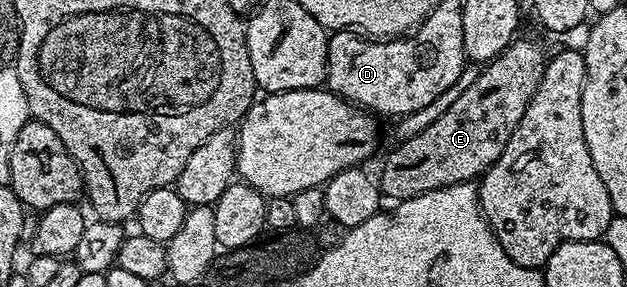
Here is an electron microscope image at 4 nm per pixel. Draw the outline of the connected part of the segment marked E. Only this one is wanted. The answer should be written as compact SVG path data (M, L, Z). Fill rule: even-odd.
M518 37L507 49L491 60L479 75L430 127L397 144L378 175L381 194L392 201L413 199L423 192L436 191L452 184L473 182L483 176L501 156L526 105L541 83L547 63L541 47L534 41Z

